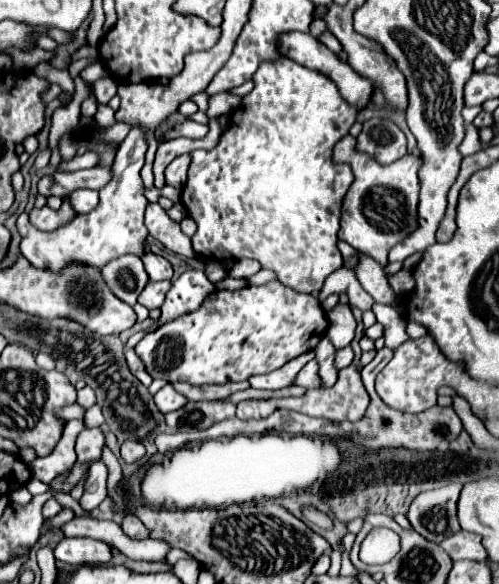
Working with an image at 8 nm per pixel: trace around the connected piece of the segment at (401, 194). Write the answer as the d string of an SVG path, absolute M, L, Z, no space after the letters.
M344 136L340 142L336 142L332 150L332 160L336 164L348 164L356 178L342 200L342 222L338 238L346 240L352 248L360 252L368 252L376 262L386 266L390 248L408 238L418 226L418 192L420 192L418 172L424 164L422 158L406 154L400 160L382 166L374 158L356 152L354 138Z

